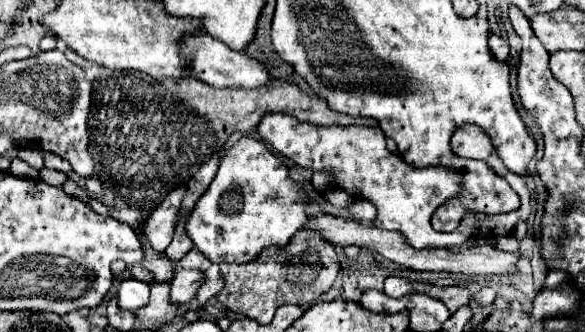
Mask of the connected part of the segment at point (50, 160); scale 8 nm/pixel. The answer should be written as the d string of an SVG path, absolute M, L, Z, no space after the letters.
M45 152L45 154L43 154L43 160L45 160L45 168L51 168L51 170L59 170L59 172L65 172L65 174L71 170L71 164L69 164L65 158L57 156L57 154Z

